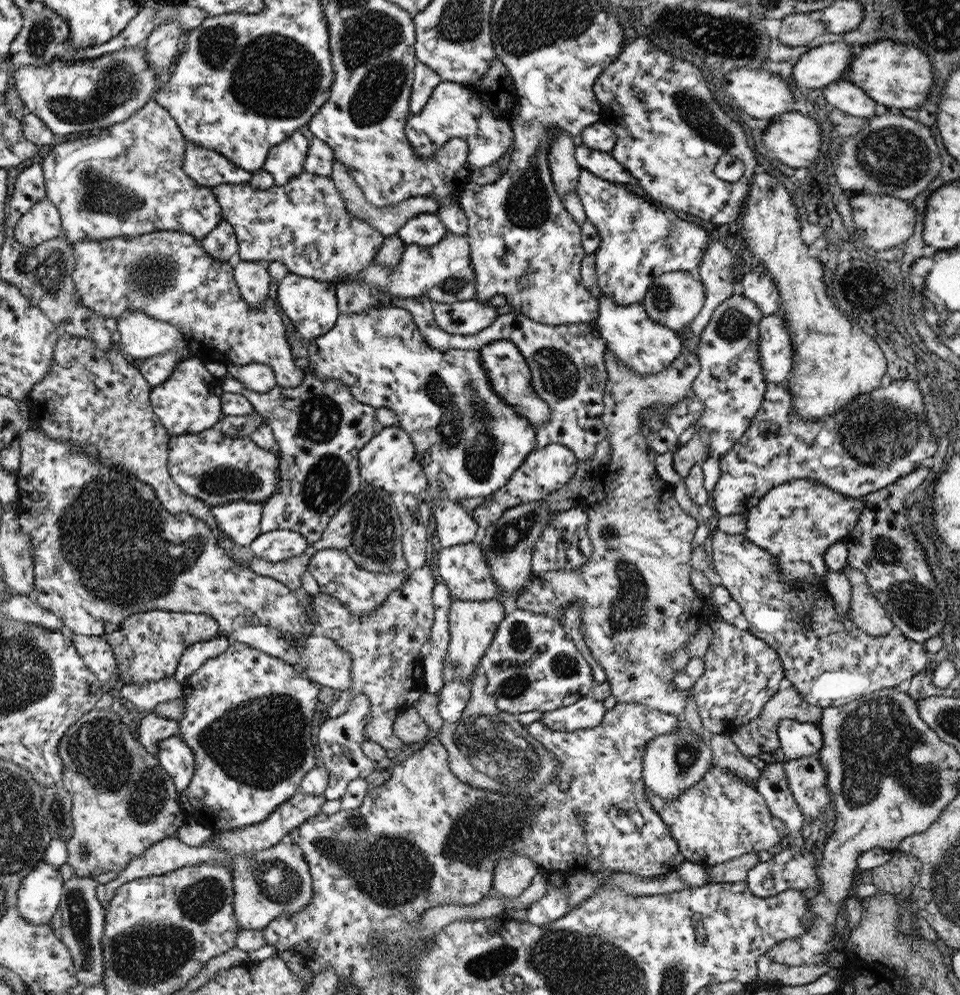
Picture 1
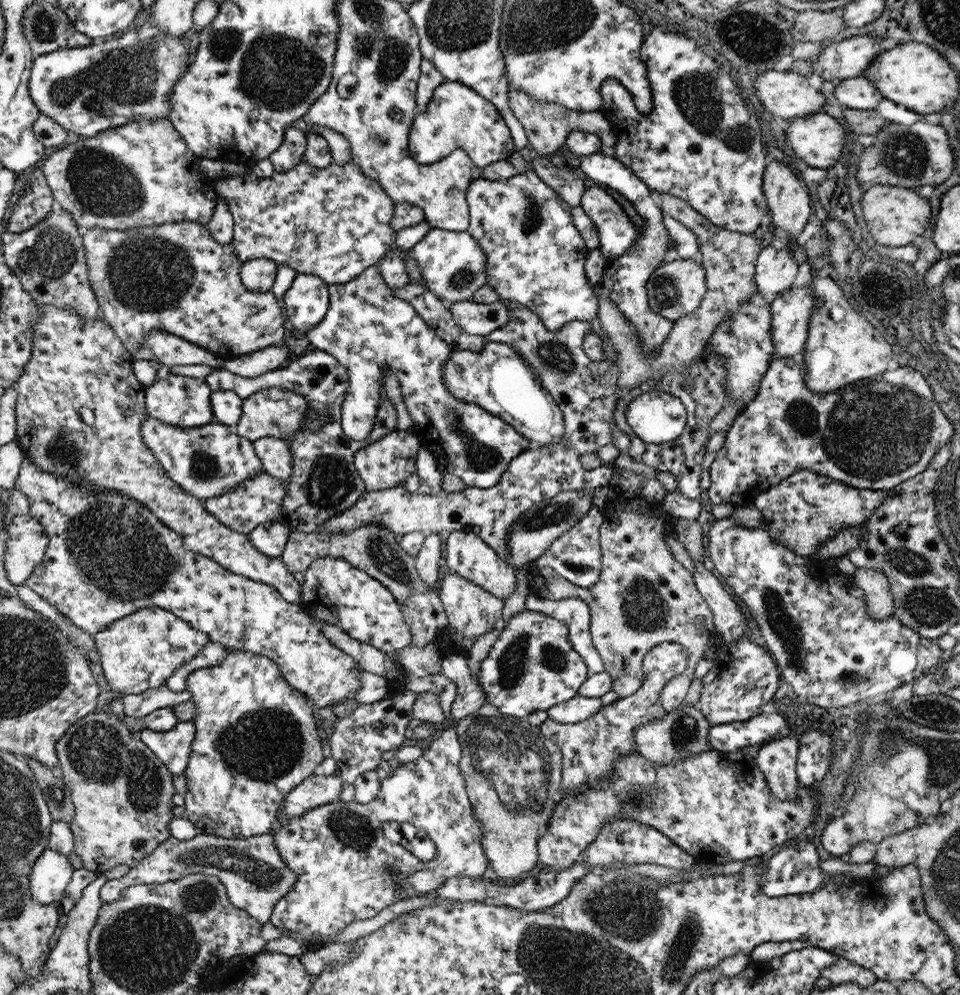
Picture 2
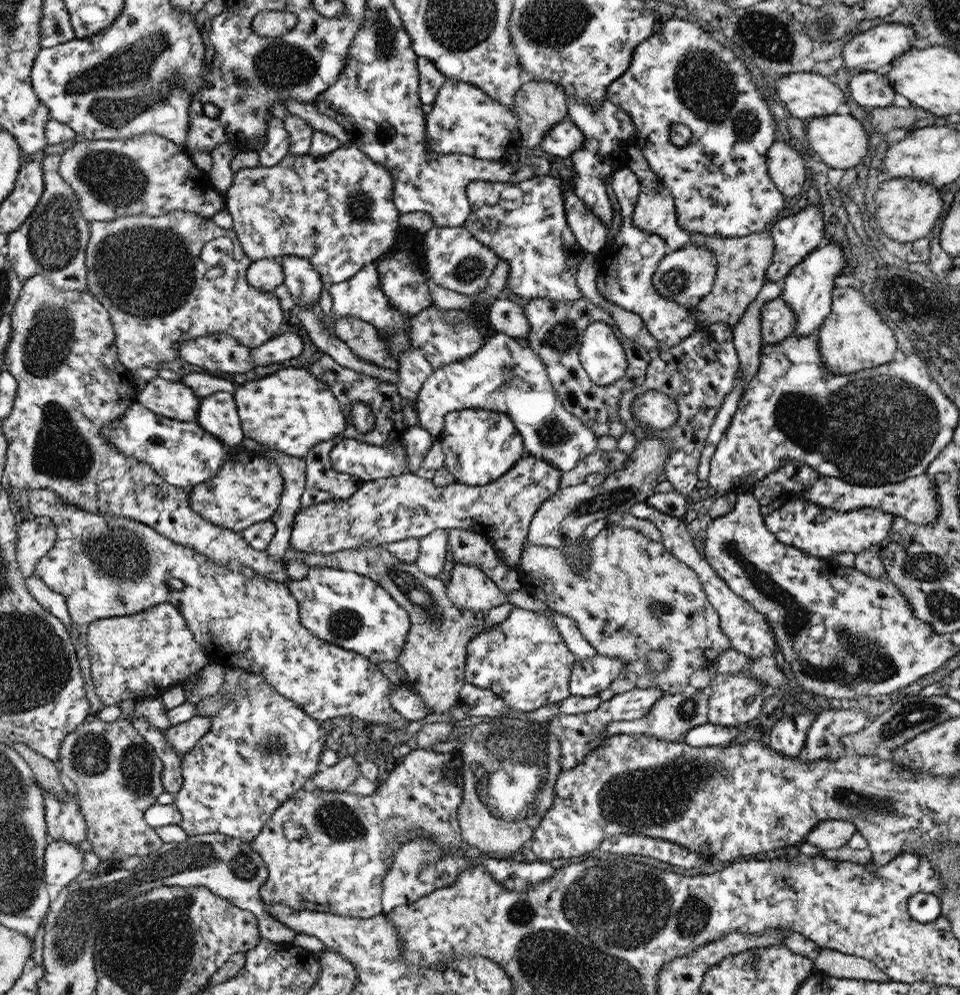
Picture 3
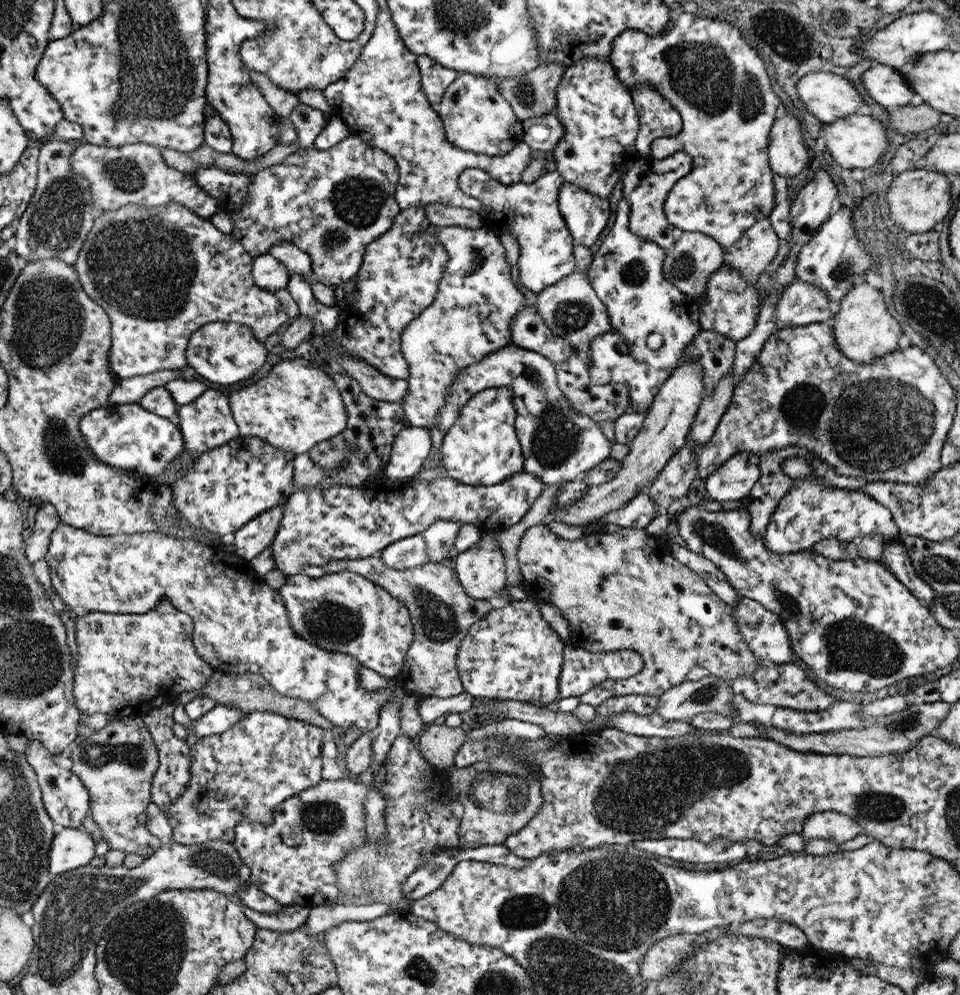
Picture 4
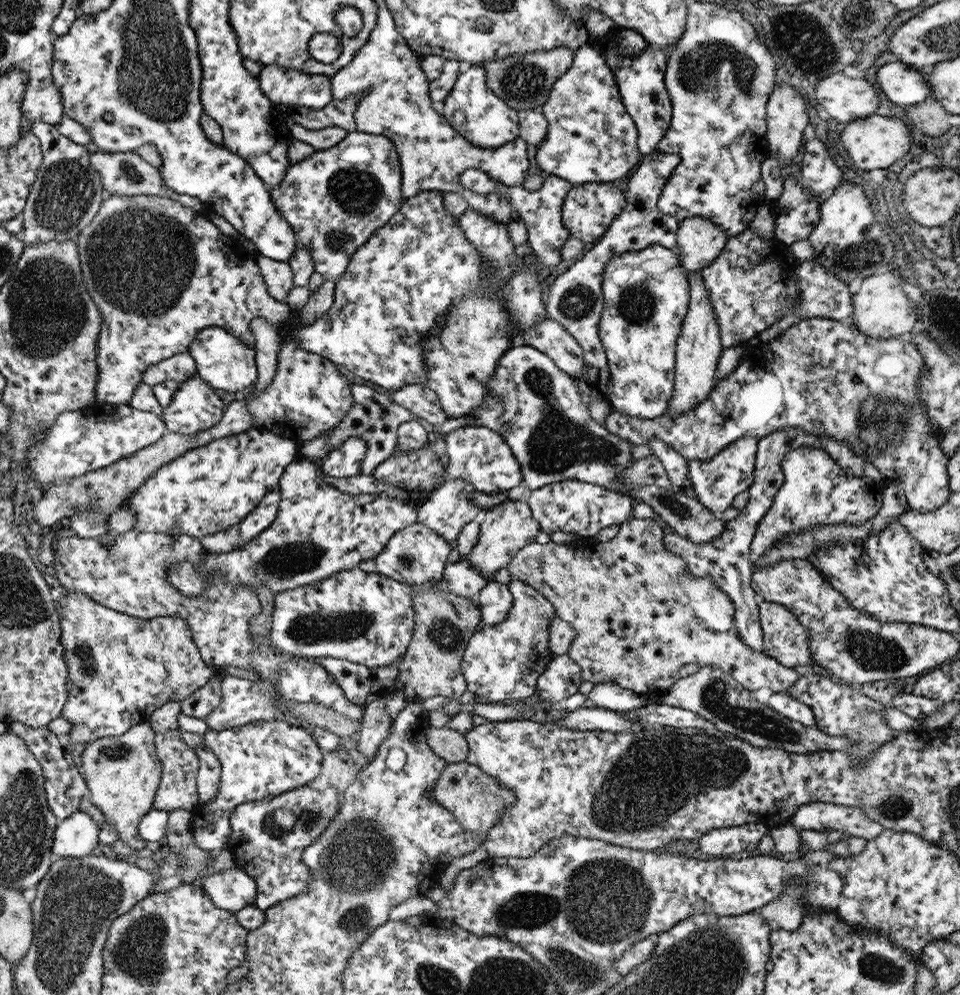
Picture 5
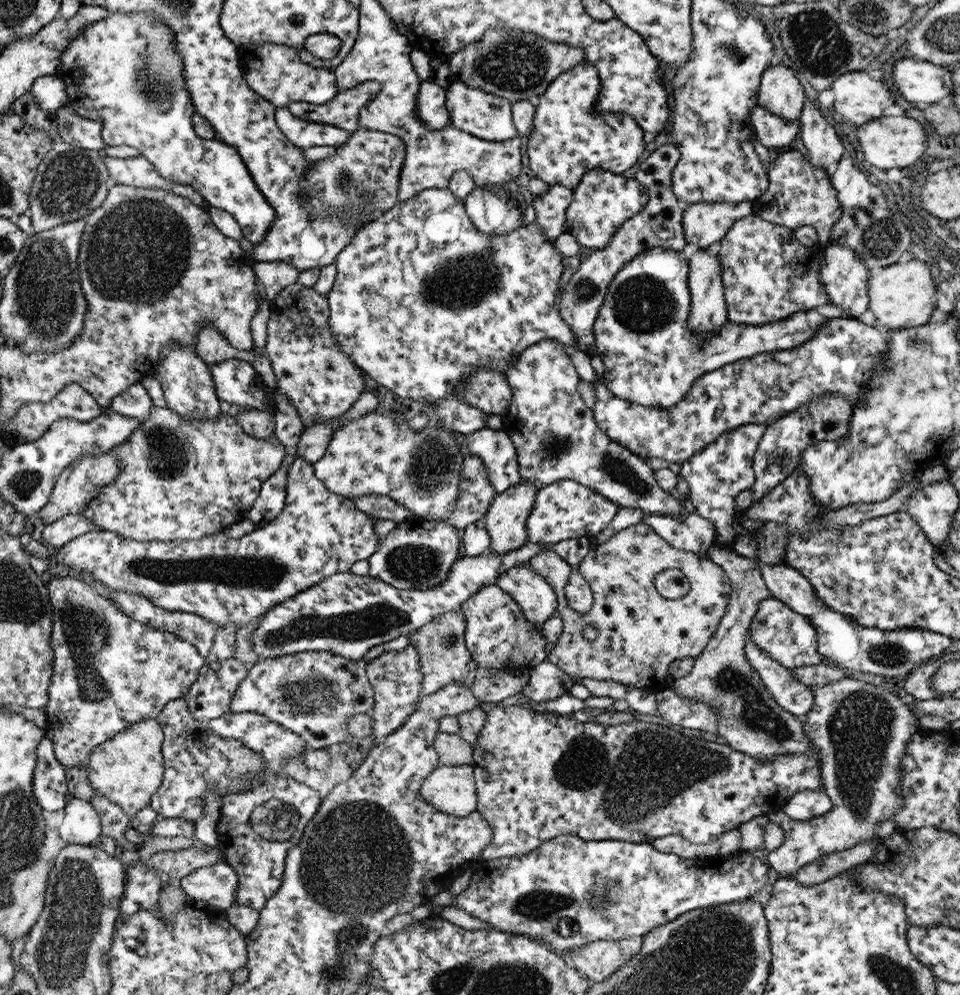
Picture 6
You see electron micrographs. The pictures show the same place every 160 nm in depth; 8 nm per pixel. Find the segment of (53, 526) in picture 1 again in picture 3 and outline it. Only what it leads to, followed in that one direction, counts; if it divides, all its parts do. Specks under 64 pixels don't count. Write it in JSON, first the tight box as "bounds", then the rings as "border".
{"bounds":[24,489,409,735],"border":[[[49,489],[24,490],[28,492],[30,511],[36,517],[50,517],[58,530],[54,548],[36,566],[35,573],[53,591],[64,595],[72,622],[88,624],[101,618],[138,614],[162,603],[172,603],[182,611],[187,626],[215,665],[225,668],[235,666],[263,674],[278,694],[292,700],[317,721],[354,716],[366,724],[386,725],[391,730],[398,728],[403,735],[409,720],[392,708],[388,698],[389,692],[399,688],[400,684],[393,683],[364,655],[312,634],[302,625],[299,601],[284,583],[267,579],[244,563],[223,565],[214,562],[192,547],[172,542],[166,535],[137,520],[80,510]]]}

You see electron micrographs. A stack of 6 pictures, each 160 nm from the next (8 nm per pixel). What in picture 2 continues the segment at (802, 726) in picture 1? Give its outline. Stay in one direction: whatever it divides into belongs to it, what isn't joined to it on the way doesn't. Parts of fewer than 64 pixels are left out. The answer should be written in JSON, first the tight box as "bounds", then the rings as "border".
{"bounds":[707,714,784,752],"border":[[[762,714],[744,722],[736,721],[711,727],[707,734],[707,742],[711,744],[711,748],[722,752],[736,751],[778,734],[784,726],[784,716]]]}

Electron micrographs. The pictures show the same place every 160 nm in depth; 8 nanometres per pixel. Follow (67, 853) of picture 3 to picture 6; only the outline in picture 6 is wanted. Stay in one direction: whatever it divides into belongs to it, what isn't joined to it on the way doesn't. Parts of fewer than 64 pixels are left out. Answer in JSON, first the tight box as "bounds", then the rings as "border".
{"bounds":[58,797,101,845],"border":[[[77,797],[65,804],[64,818],[58,828],[60,838],[70,844],[92,845],[101,834],[98,811],[90,801]]]}

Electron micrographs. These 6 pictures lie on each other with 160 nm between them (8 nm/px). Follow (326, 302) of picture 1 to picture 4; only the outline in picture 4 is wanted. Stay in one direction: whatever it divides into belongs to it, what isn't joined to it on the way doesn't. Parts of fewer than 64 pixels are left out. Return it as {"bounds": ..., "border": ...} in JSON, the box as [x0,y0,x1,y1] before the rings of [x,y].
{"bounds":[269,241,316,283],"border":[[[282,241],[271,246],[269,253],[284,263],[291,274],[304,275],[305,279],[310,283],[314,283],[316,277],[311,269],[311,257],[299,246],[296,246],[290,241]]]}

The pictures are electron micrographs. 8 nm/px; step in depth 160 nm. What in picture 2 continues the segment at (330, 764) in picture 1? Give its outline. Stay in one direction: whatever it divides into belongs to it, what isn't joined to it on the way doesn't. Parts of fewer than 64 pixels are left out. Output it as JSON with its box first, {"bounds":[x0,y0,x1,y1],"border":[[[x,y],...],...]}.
{"bounds":[328,689,417,788],"border":[[[404,689],[392,699],[360,705],[348,717],[336,721],[328,742],[332,758],[336,760],[337,770],[343,780],[343,788],[353,784],[363,772],[374,771],[382,760],[383,752],[394,751],[407,743],[404,732],[413,716],[412,706],[416,699],[417,693]]]}

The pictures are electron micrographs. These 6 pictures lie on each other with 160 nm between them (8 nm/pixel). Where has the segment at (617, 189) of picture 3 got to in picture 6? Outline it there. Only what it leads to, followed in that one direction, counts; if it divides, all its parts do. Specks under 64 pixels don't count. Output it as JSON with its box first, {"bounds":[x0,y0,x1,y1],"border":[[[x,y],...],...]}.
{"bounds":[590,249,829,409],"border":[[[650,249],[640,252],[639,256],[633,258],[625,267],[616,274],[615,278],[611,281],[607,296],[603,300],[603,306],[599,310],[599,316],[595,320],[595,344],[591,347],[593,351],[590,352],[591,365],[597,374],[597,380],[601,380],[604,386],[607,386],[612,390],[612,394],[616,394],[621,399],[628,399],[632,402],[640,403],[644,406],[655,406],[663,409],[664,407],[674,406],[677,402],[680,402],[681,398],[690,390],[690,387],[694,384],[694,381],[702,374],[707,372],[718,370],[718,368],[726,366],[731,362],[742,360],[743,358],[751,358],[755,354],[762,354],[764,352],[774,352],[775,350],[788,350],[795,346],[804,344],[809,338],[815,336],[815,334],[823,328],[823,326],[829,321],[829,318],[819,314],[816,309],[801,310],[791,314],[788,318],[782,320],[761,324],[761,325],[739,325],[736,323],[730,324],[726,322],[726,328],[723,332],[712,334],[705,341],[701,342],[701,338],[693,333],[688,326],[689,310],[691,309],[691,294],[688,286],[688,273],[689,273],[689,260],[684,257],[681,251],[674,251],[670,249]]]}

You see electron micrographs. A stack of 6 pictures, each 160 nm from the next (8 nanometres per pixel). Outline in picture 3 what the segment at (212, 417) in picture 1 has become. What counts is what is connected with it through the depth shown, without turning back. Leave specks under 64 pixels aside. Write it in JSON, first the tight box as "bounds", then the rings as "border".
{"bounds":[138,377,202,422],"border":[[[156,377],[144,383],[138,401],[157,415],[164,415],[164,418],[196,422],[202,396],[181,381],[172,382]]]}

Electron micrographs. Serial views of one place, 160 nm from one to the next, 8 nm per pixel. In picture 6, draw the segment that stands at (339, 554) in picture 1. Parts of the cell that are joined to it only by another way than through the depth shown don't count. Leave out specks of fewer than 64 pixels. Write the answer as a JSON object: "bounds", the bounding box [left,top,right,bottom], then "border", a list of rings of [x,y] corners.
{"bounds":[252,536,593,660],"border":[[[582,536],[560,540],[551,546],[528,542],[508,554],[498,556],[486,549],[480,556],[460,558],[452,566],[447,580],[428,590],[400,590],[369,574],[360,576],[350,571],[334,574],[264,613],[264,618],[260,619],[258,628],[252,634],[252,648],[259,660],[304,651],[326,651],[342,655],[344,659],[360,660],[371,648],[383,645],[393,638],[409,636],[422,626],[434,622],[437,616],[460,608],[480,589],[496,585],[504,571],[530,561],[546,548],[552,548],[572,568],[568,584],[564,587],[568,607],[577,613],[587,613],[593,605],[593,592],[578,572],[578,566],[587,556],[589,547],[588,537]]]}

